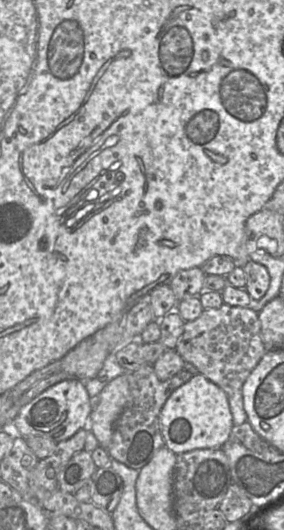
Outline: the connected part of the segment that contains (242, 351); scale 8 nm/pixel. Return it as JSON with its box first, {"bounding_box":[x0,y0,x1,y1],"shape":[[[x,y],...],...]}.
{"bounding_box":[177,304,267,395],"shape":[[[222,304],[219,308],[204,309],[195,320],[185,322],[177,353],[192,363],[199,373],[218,385],[227,395],[242,390],[252,370],[267,352],[261,338],[259,313],[249,307]]]}

